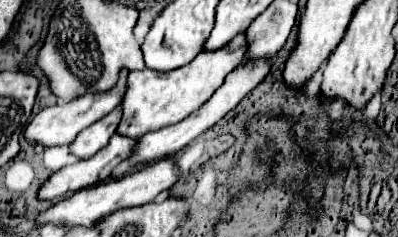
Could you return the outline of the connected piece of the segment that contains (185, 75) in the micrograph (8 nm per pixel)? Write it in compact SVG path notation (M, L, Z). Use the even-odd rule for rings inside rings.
M246 31L238 33L228 45L216 51L202 51L190 65L184 65L182 69L174 69L170 73L154 71L154 69L142 69L142 71L132 71L128 77L128 91L122 99L122 121L118 127L118 133L138 139L148 131L162 129L166 125L174 125L188 117L198 105L204 105L210 99L210 93L222 85L224 77L238 67L248 51L246 43Z

